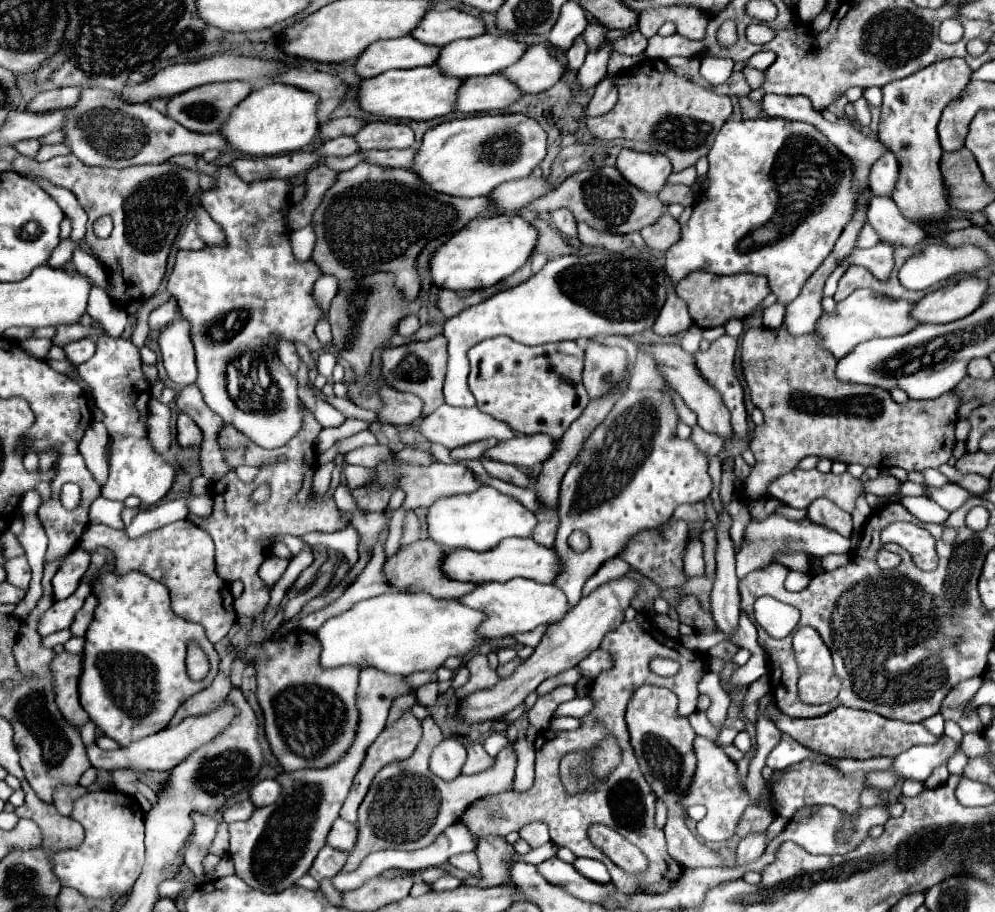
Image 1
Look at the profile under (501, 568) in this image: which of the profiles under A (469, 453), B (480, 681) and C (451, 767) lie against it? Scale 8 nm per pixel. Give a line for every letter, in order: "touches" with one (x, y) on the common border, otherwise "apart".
A: apart
B: apart
C: apart

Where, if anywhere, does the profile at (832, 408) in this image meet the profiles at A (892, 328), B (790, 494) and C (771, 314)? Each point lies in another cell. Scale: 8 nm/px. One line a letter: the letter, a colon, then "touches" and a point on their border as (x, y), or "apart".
A: touches (822, 348)
B: touches (777, 478)
C: touches (771, 327)

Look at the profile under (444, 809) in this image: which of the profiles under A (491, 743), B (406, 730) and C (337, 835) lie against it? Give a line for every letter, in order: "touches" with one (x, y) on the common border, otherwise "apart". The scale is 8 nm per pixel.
A: touches (501, 749)
B: touches (386, 765)
C: touches (356, 840)

